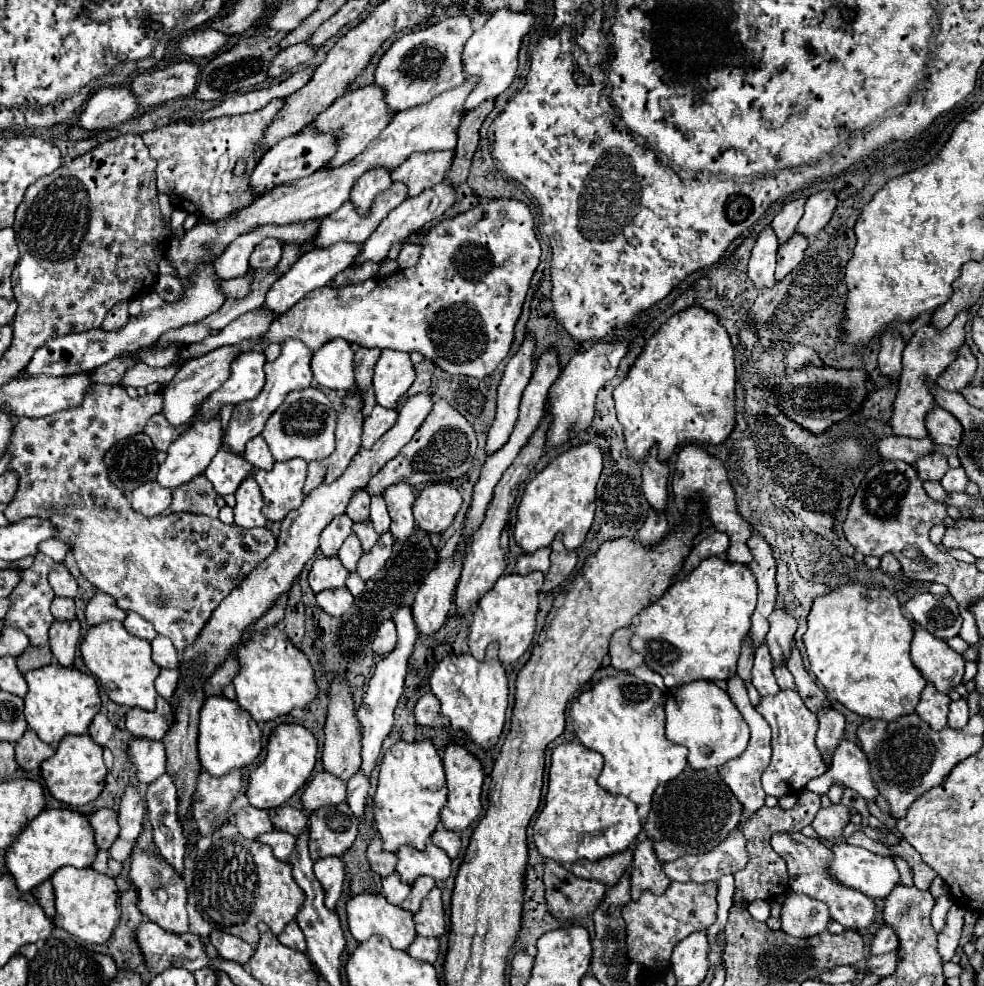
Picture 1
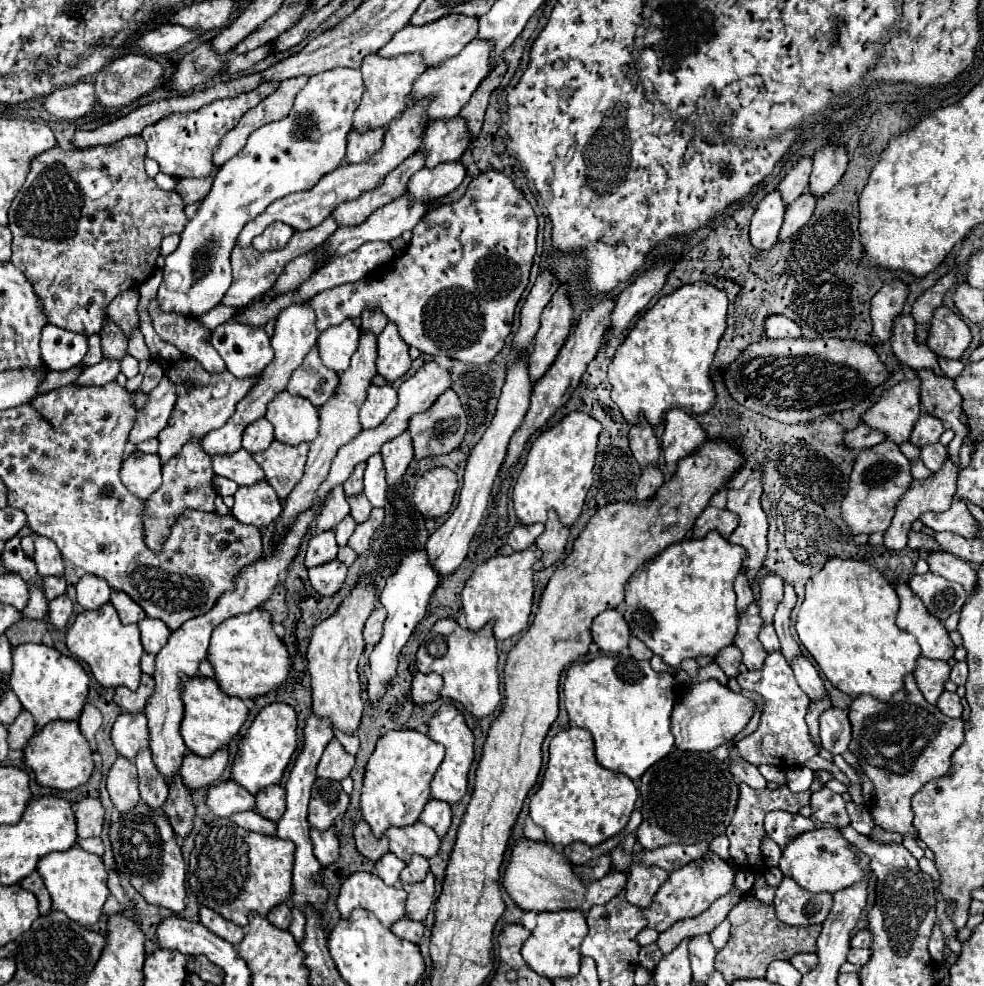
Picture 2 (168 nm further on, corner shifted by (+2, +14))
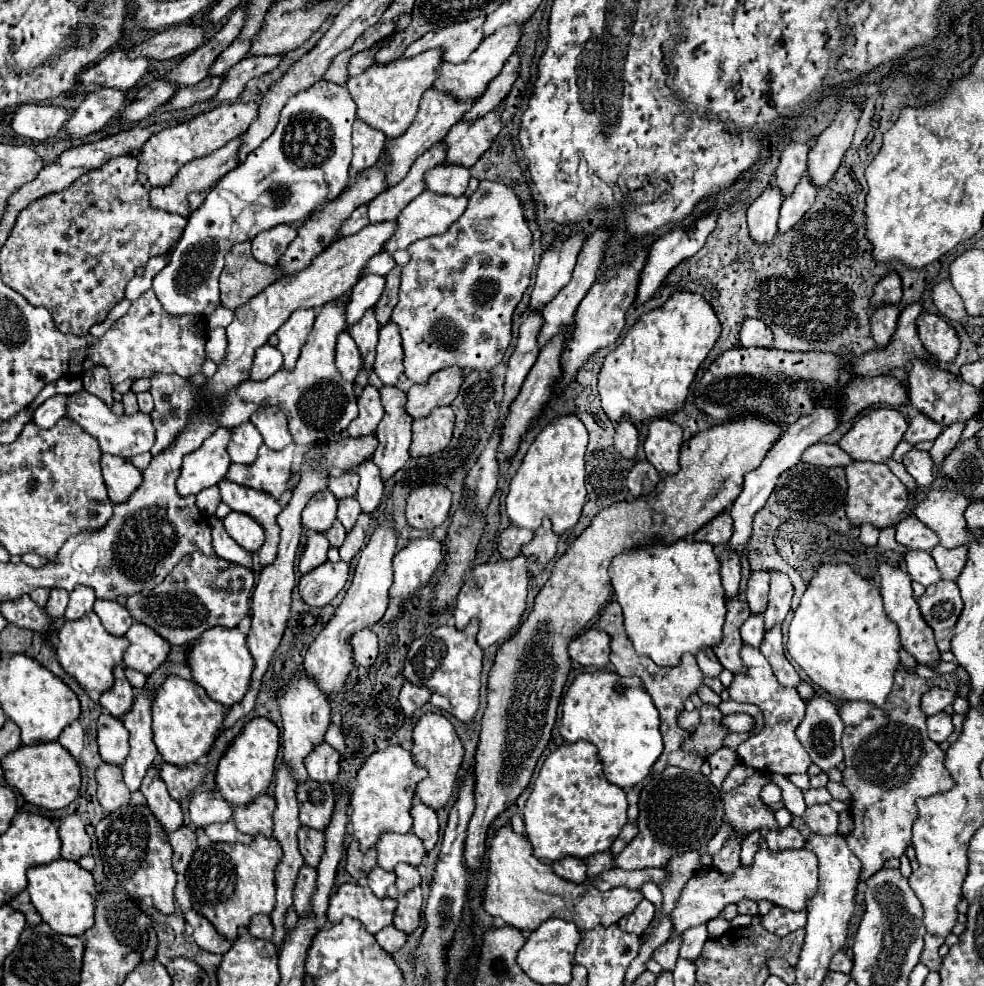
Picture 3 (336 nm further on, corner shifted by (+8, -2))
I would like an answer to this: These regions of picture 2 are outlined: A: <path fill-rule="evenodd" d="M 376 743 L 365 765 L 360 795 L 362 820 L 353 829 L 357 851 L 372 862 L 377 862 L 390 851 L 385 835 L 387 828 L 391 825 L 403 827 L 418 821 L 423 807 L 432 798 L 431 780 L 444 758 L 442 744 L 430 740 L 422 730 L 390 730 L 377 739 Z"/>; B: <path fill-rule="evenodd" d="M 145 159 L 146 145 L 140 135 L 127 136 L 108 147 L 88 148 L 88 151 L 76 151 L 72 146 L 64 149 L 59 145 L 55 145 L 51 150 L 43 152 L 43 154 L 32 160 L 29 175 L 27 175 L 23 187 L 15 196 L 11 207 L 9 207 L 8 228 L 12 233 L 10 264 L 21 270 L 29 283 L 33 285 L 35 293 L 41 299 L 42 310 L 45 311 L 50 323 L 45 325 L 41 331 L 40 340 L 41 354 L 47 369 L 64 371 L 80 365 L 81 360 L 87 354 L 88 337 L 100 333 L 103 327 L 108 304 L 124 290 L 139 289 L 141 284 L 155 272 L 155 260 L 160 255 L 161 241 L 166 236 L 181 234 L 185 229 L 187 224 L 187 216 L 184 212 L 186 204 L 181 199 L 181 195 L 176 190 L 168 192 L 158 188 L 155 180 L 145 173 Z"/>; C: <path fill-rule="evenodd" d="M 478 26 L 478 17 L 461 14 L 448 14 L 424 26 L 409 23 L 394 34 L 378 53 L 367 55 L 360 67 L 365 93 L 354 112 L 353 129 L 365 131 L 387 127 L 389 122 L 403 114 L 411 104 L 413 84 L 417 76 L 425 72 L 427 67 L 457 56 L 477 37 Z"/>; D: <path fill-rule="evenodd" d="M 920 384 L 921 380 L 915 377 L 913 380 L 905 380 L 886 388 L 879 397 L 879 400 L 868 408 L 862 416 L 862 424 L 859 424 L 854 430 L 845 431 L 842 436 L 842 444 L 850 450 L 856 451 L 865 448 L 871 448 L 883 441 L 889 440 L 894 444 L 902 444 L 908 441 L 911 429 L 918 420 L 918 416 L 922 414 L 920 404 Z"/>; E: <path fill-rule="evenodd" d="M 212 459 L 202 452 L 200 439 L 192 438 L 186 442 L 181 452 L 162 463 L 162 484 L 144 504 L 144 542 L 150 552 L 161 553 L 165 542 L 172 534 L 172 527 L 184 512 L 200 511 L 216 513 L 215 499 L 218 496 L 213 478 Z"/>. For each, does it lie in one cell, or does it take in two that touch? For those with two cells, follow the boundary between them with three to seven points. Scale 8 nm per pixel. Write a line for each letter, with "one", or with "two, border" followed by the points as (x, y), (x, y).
A: two, border (362, 818), (376, 836), (384, 835)
B: two, border (50, 323), (71, 331), (77, 331), (87, 337)
C: two, border (377, 53), (383, 56), (392, 56), (418, 50), (427, 66)
D: two, border (862, 423), (865, 423), (874, 430), (878, 430), (886, 439)
E: one

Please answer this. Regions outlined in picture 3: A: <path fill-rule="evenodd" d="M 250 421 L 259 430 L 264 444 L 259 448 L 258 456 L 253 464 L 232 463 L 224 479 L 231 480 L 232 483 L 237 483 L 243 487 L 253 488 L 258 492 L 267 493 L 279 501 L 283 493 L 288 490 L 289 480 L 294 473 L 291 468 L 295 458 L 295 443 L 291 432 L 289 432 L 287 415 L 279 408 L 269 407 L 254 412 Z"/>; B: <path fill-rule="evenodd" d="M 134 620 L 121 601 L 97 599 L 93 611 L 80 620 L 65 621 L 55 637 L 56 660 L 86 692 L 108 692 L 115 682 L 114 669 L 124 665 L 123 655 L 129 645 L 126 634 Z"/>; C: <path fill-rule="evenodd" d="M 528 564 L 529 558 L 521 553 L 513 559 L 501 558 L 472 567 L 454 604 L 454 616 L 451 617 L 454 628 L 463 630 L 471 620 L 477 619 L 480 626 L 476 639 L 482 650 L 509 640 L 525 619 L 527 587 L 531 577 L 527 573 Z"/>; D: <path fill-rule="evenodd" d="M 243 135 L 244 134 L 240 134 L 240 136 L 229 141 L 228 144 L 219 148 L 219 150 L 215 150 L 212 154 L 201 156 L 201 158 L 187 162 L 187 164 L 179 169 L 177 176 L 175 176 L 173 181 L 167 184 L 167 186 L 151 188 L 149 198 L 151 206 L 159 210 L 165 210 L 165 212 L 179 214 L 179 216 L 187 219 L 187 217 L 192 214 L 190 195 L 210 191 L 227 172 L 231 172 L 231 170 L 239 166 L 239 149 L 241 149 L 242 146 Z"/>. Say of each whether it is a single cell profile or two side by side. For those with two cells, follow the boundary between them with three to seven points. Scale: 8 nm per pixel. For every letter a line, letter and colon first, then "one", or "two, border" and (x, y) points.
A: two, border (264, 444), (270, 449), (276, 450), (281, 450), (287, 444), (293, 444)
B: two, border (94, 610), (102, 625), (112, 635), (125, 637)
C: one
D: one

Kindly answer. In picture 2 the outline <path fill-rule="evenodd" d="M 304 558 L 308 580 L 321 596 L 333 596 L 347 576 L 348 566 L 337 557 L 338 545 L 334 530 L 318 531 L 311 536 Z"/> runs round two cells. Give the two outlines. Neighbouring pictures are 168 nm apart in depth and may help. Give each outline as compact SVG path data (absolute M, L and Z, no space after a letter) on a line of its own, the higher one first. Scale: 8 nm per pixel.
M334 530L318 531L311 536L308 545L304 558L305 566L308 569L325 564L337 557L338 545Z
M336 557L325 564L309 568L308 580L314 591L321 596L329 597L340 590L347 576L347 571L348 566L339 560L339 557Z

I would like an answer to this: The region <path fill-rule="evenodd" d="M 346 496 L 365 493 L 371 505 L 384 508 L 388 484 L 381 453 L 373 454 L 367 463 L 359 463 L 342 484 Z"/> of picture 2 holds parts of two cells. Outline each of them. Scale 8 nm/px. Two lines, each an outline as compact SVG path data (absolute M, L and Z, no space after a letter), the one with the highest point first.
M381 453L373 454L367 459L363 493L365 493L371 505L384 508L387 490L386 471Z
M361 462L355 466L353 473L342 484L346 496L356 496L356 494L363 493L365 470L366 463Z

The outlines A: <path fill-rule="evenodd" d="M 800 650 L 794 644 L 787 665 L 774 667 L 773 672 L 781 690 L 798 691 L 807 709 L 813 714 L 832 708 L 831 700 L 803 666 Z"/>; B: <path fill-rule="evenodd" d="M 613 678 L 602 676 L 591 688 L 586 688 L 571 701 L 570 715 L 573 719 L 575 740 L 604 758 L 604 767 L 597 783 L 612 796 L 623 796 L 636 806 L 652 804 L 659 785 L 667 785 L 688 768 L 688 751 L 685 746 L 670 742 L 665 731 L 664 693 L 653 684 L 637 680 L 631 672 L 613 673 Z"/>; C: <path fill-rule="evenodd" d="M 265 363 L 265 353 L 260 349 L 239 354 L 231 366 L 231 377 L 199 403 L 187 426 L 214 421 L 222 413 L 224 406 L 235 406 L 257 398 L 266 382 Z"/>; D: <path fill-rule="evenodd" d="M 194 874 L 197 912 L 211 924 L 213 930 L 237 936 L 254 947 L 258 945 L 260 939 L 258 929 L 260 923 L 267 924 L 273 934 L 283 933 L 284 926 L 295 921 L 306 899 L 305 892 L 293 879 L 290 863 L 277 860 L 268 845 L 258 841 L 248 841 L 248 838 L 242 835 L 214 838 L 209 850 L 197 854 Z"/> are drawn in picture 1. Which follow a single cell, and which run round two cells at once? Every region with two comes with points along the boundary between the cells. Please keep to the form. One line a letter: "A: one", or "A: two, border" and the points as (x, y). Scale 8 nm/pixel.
A: two, border (786, 665), (786, 668), (793, 676), (798, 690)
B: one
C: one
D: one

